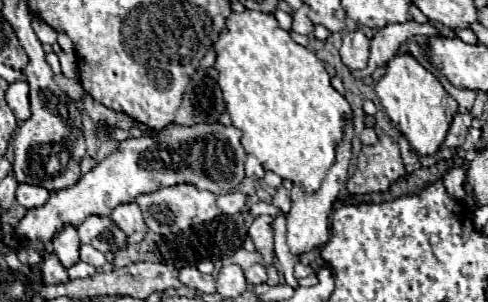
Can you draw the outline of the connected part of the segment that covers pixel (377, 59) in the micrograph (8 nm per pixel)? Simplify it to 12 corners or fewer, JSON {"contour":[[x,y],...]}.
{"contour":[[414,20],[380,28],[372,38],[368,66],[352,72],[360,80],[386,66],[400,44],[438,30]]}

